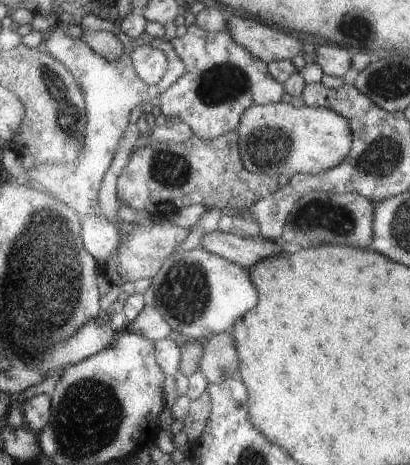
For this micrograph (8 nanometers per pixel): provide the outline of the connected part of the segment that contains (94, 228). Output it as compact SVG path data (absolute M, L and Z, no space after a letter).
M87 214L79 220L79 236L85 252L98 262L102 262L117 250L120 233L117 226L100 214Z

